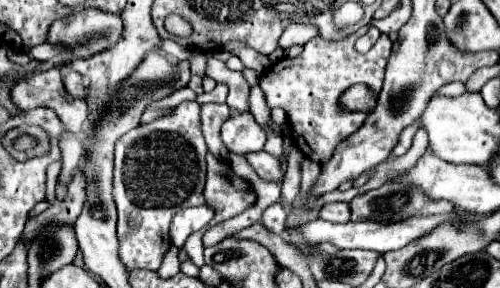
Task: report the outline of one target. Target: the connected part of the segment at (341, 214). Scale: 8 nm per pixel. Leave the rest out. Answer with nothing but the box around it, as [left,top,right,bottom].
[320,203,350,223]

